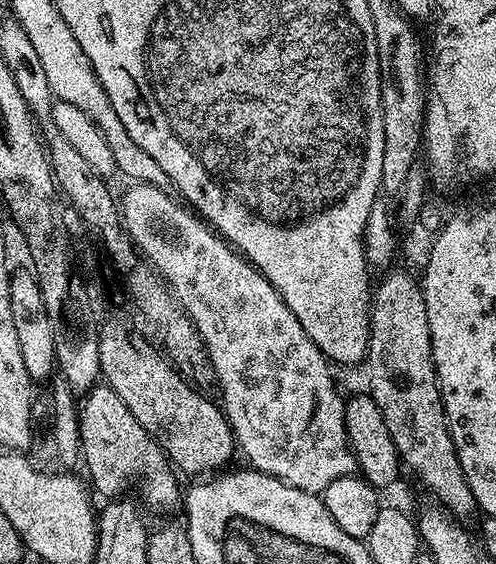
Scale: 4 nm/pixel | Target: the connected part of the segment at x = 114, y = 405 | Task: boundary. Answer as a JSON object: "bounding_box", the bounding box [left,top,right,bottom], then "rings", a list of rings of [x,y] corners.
{"bounding_box":[79,385,182,507],"rings":[[[106,385],[93,386],[92,390],[83,396],[84,404],[79,404],[80,414],[80,454],[83,466],[88,466],[87,478],[92,478],[91,486],[101,491],[104,497],[116,497],[121,493],[128,493],[131,487],[137,487],[140,495],[152,507],[172,507],[181,502],[182,487],[176,484],[177,472],[170,466],[164,450],[152,440],[152,435],[134,421],[134,413],[126,409],[122,397],[114,393]]]}

